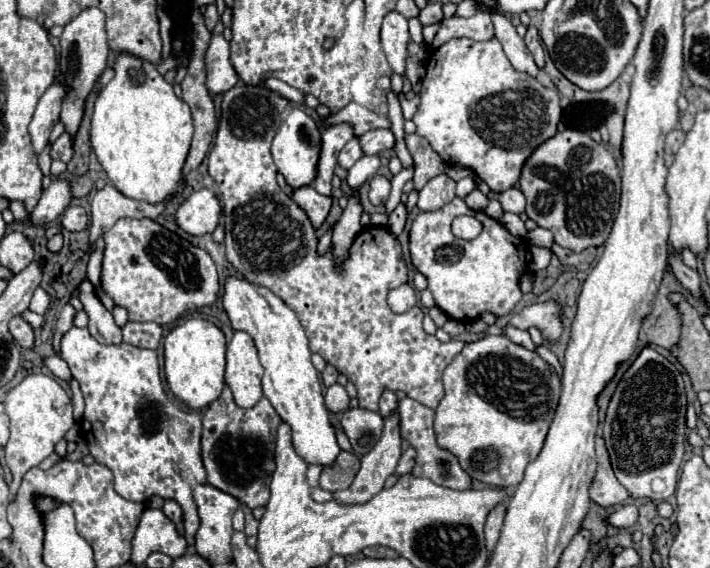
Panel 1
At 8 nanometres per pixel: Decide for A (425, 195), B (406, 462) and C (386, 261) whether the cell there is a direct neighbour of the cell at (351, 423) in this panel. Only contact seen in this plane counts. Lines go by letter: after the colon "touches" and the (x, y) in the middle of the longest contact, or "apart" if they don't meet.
A: apart
B: apart
C: touches (367, 409)

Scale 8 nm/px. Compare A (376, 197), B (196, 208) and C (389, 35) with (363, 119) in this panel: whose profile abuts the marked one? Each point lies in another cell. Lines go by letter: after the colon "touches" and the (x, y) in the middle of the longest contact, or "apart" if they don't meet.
A: apart
B: apart
C: apart

